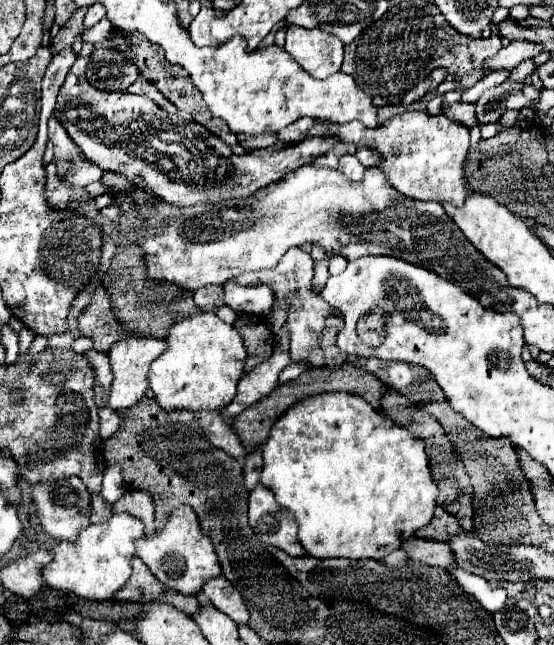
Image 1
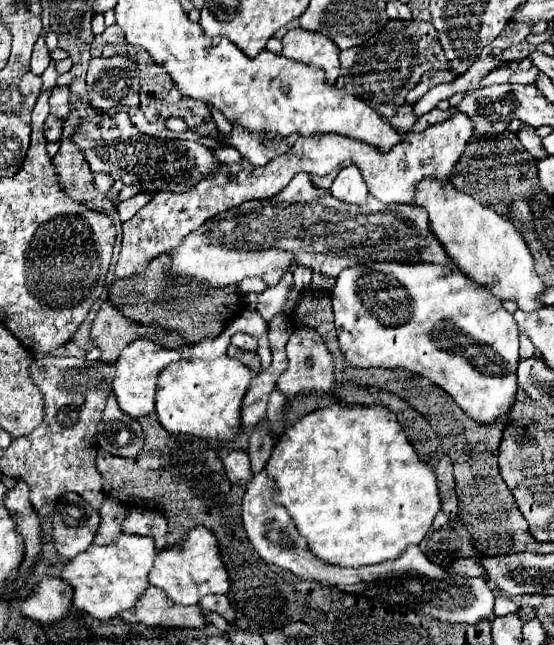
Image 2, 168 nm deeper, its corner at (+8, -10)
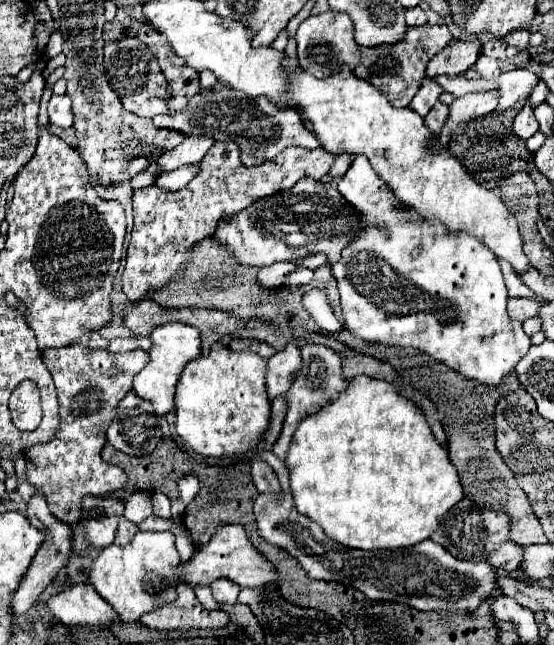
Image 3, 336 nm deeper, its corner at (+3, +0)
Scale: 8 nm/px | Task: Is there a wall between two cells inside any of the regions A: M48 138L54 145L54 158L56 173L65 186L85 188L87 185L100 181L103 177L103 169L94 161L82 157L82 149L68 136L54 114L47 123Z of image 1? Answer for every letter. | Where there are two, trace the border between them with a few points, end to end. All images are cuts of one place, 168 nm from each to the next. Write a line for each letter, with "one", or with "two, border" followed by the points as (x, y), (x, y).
A: one

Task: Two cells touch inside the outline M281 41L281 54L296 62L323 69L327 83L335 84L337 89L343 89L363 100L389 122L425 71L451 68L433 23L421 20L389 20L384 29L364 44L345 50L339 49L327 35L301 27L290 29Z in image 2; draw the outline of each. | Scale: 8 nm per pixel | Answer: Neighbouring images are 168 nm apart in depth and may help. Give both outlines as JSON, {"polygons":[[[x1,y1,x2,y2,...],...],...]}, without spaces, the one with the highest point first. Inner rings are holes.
{"polygons":[[[389,20,384,29,364,44,341,50,339,63,340,77,335,87,363,100,389,122,396,116,398,106,405,103,406,95,420,82,425,71,451,68,433,23,421,20]],[[300,27,290,29,281,41,281,54,296,62,323,69,327,83,336,84,341,71,341,49,327,35]]]}

